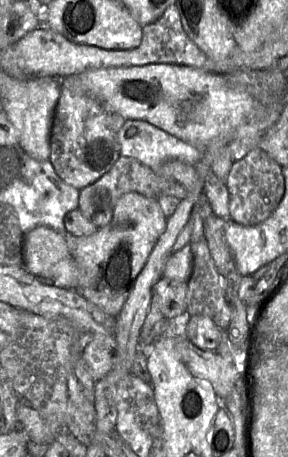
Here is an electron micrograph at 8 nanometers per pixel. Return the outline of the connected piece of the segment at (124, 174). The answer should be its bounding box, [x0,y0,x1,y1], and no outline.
[78,156,160,229]

